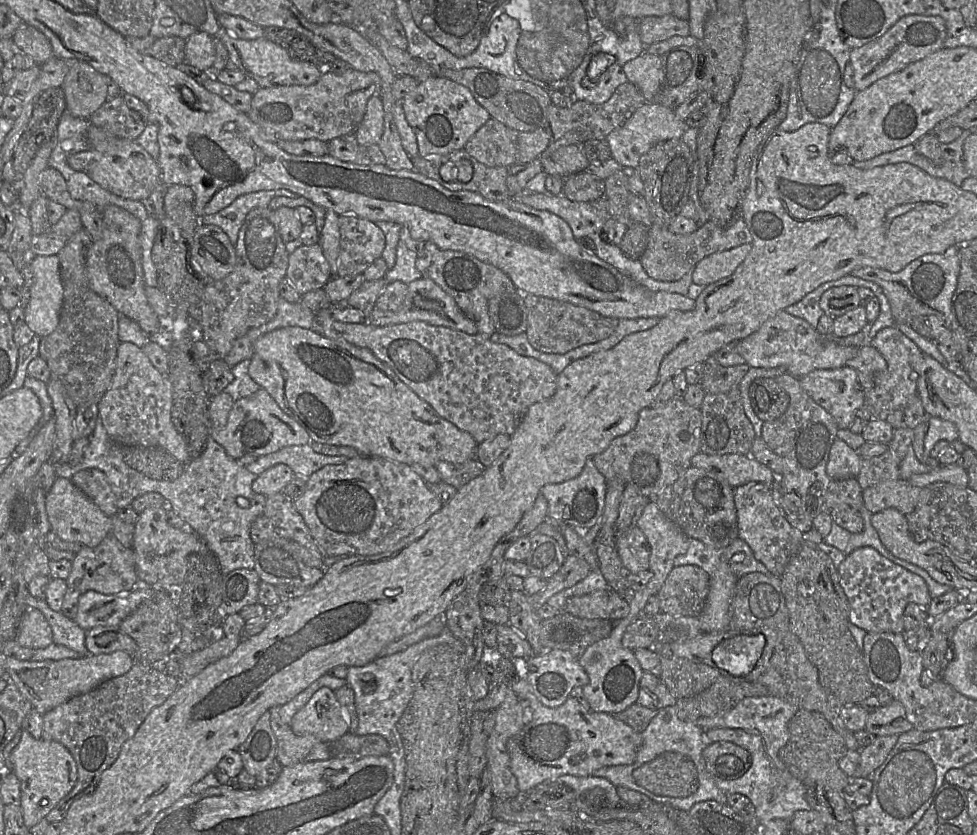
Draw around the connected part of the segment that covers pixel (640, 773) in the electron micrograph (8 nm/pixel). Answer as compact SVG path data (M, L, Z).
M663 752L632 773L635 782L650 792L665 797L686 798L699 787L694 763L677 752Z

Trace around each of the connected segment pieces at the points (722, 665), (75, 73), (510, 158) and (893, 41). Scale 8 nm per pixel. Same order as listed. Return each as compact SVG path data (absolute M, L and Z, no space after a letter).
M749 630L723 640L713 649L714 664L721 675L744 680L754 669L765 646L765 637Z
M64 59L70 61L70 68L62 88L66 98L66 110L74 117L89 119L108 99L108 86L105 74L98 72L88 63L78 59Z
M490 118L466 143L465 151L489 167L510 167L517 161L518 131Z
M910 14L899 18L882 36L860 47L851 48L849 62L854 72L854 88L861 91L875 81L902 70L943 47L946 26L940 16Z

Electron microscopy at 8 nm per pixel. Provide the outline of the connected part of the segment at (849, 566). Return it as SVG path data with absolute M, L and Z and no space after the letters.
M863 546L846 555L837 567L840 585L847 597L849 604L849 620L854 625L862 628L867 633L892 632L904 633L903 613L909 603L918 604L926 608L932 597L923 578L899 566L882 556L876 549Z

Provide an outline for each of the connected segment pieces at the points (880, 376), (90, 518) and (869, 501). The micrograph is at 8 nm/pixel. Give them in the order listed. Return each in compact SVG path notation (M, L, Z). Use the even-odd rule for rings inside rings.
M895 325L881 329L870 341L870 345L884 357L887 369L874 374L874 386L864 390L865 401L876 410L880 420L885 420L891 412L903 407L912 396L917 394L918 375L912 369L910 357L922 351Z
M57 476L45 497L45 508L51 530L62 540L77 542L82 546L95 547L112 533L112 519L69 478Z
M895 429L886 452L879 456L862 458L860 472L856 479L862 489L864 506L873 514L887 508L895 508L907 515L915 509L921 488L911 485L900 477L900 465L909 446L912 445L913 437L914 429Z

